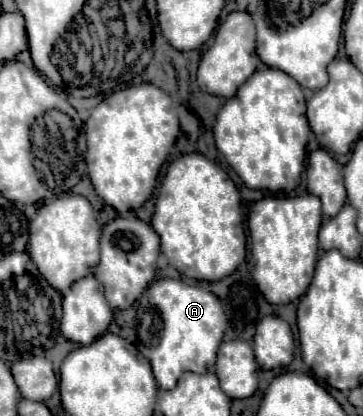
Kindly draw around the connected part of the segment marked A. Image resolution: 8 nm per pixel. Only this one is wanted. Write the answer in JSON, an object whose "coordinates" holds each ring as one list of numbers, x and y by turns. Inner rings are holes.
{"coordinates":[[160,278,152,282,138,300,138,352,150,360,160,390,170,390,182,372,206,374,214,368,216,350,226,328,226,314,220,300,206,288,180,280]]}

